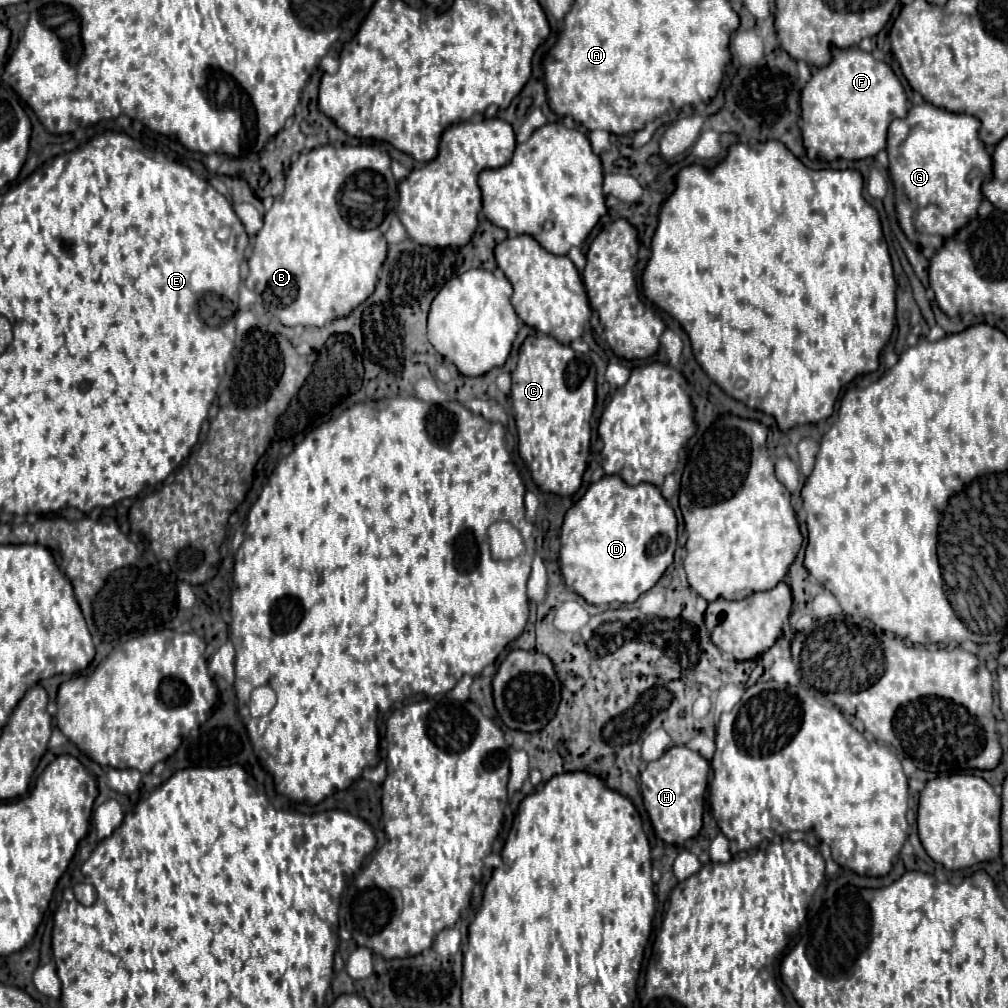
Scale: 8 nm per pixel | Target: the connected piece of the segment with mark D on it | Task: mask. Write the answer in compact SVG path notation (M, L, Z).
M602 476L564 516L558 556L562 578L588 604L636 602L672 564L676 526L676 514L656 486L628 486L620 476Z

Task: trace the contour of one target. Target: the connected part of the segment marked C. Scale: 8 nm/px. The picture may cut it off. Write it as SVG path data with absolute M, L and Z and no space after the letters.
M528 336L520 348L518 366L512 372L510 400L518 428L518 454L522 460L532 460L530 472L534 482L552 494L574 494L582 484L586 470L586 456L590 448L590 418L596 402L596 370L586 354L574 352L570 346L560 344L552 336Z

